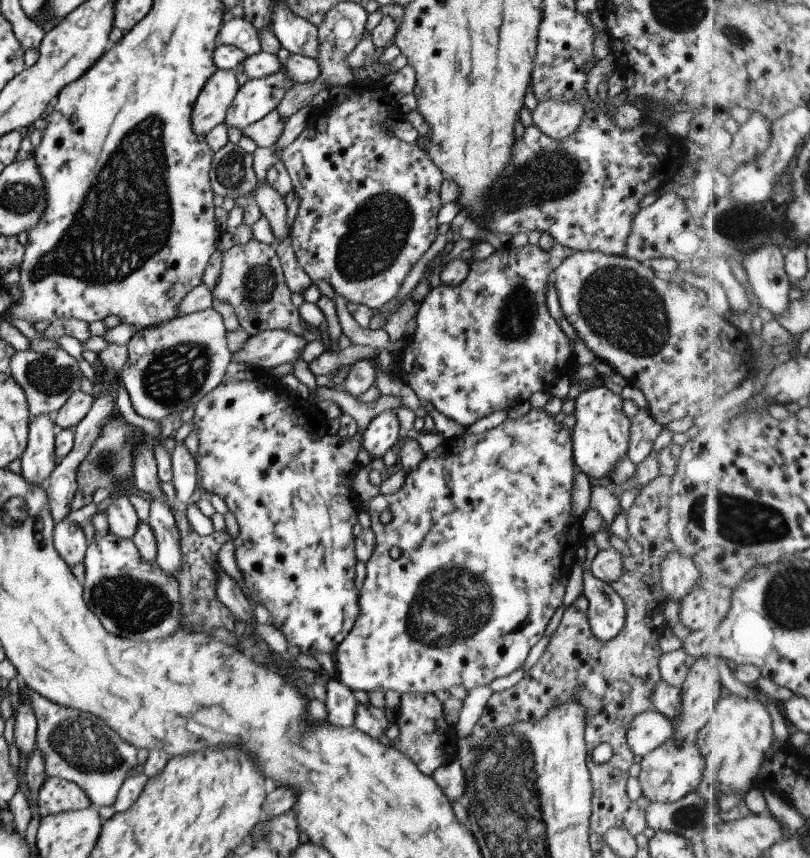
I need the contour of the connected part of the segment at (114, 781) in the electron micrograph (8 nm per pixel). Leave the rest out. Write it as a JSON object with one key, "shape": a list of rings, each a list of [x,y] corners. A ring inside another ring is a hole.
{"shape":[[[22,684],[17,689],[20,701],[31,706],[36,718],[36,747],[43,754],[45,779],[57,777],[77,785],[96,810],[111,806],[129,770],[137,765],[137,749],[123,742],[97,716],[53,704]]]}

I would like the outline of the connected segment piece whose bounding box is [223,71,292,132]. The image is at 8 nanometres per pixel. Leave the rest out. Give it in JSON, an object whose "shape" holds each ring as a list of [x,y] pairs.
{"shape":[[[279,71],[266,77],[248,79],[235,92],[223,124],[241,132],[243,128],[275,109],[291,84],[290,79]]]}

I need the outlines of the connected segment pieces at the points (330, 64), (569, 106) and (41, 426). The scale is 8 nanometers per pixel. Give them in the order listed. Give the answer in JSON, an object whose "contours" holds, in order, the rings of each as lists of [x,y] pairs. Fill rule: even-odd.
{"contours":[[[[340,2],[330,8],[323,17],[322,23],[316,26],[319,40],[319,52],[315,58],[319,65],[318,76],[321,76],[321,80],[330,88],[341,86],[346,89],[353,81],[351,69],[345,58],[357,46],[359,40],[364,37],[365,20],[367,20],[367,13],[360,3]]],[[[585,91],[577,100],[538,102],[532,111],[532,124],[551,140],[563,140],[580,129],[583,115],[592,105]]],[[[49,415],[30,418],[26,447],[19,458],[19,474],[27,484],[44,485],[55,468],[54,436],[57,431]]]]}

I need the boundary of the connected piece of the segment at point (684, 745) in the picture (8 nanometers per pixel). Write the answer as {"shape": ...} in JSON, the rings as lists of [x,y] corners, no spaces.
{"shape":[[[673,736],[641,757],[637,776],[642,796],[652,802],[672,803],[693,792],[705,773],[705,765],[692,740],[677,740]]]}

